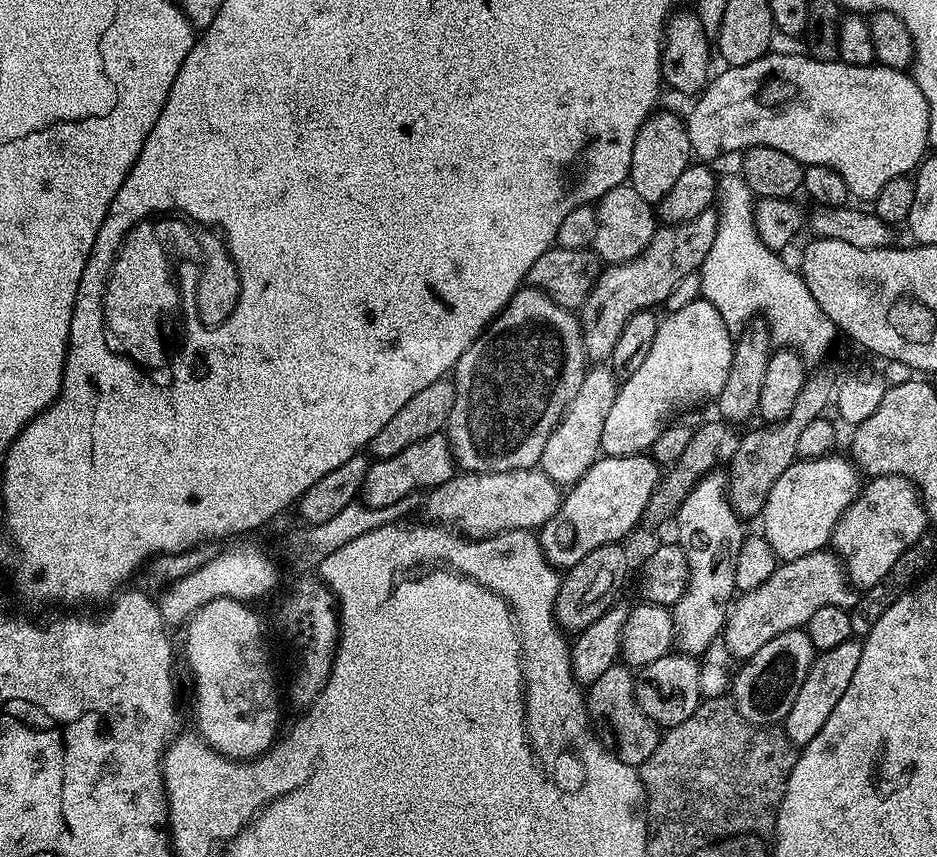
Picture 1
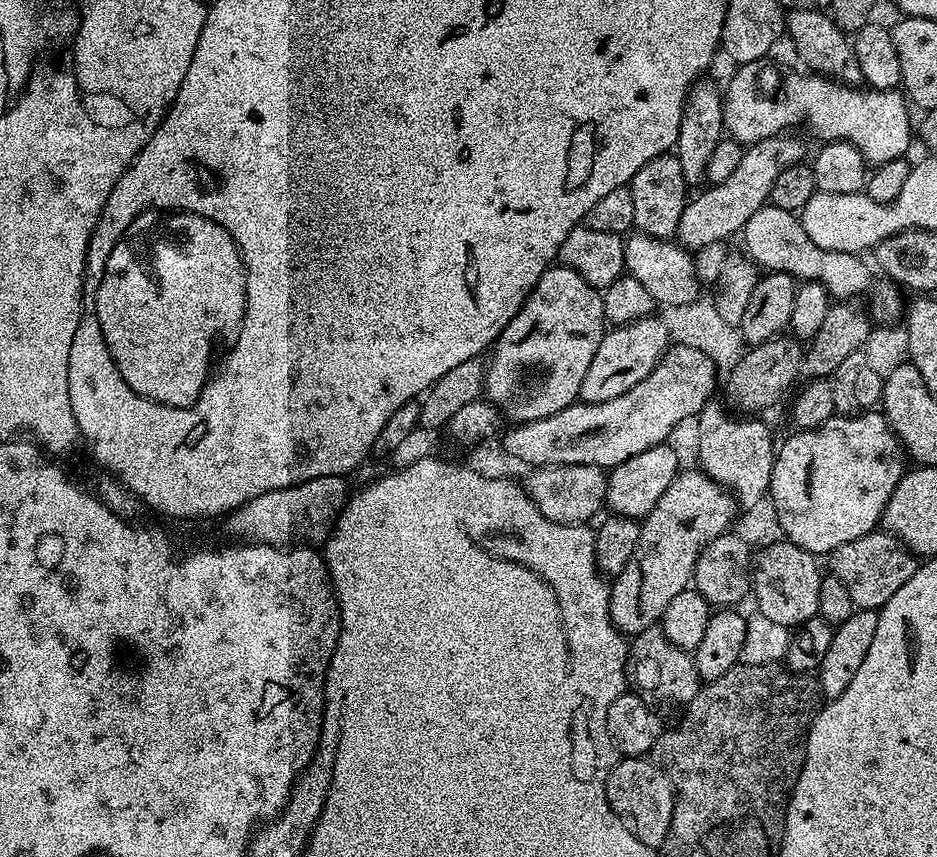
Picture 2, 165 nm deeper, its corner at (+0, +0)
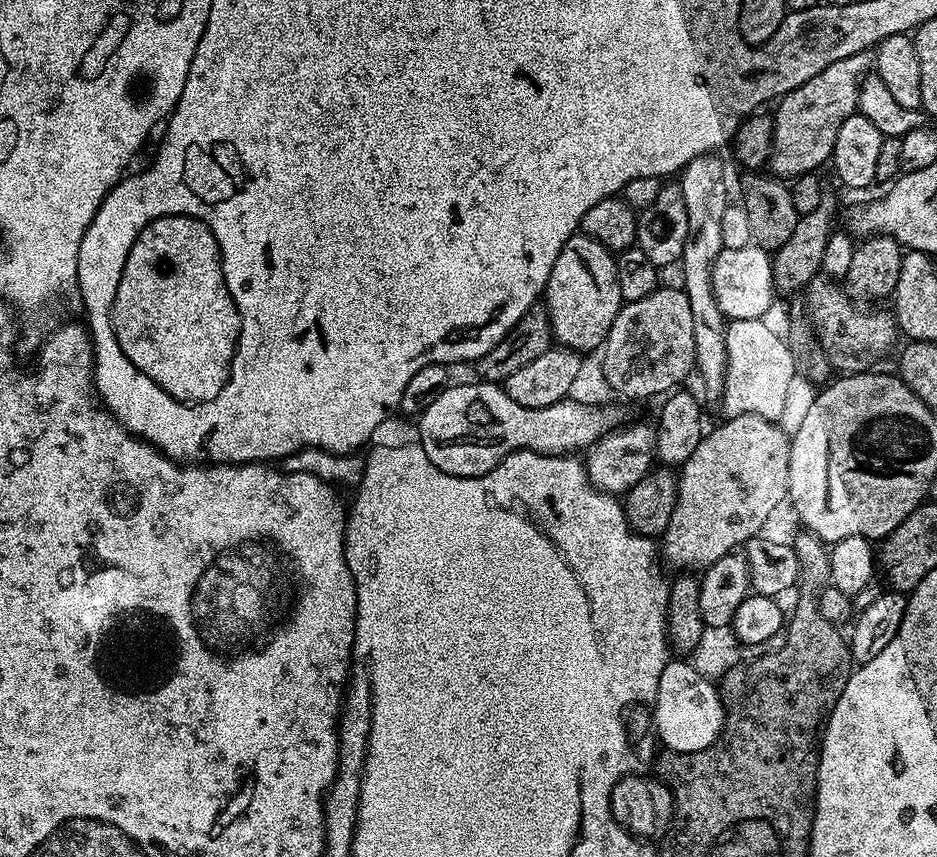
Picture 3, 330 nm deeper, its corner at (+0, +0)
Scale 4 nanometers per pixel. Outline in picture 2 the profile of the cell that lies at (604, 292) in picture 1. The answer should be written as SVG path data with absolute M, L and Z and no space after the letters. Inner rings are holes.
M783 134L768 137L756 144L747 145L742 162L734 169L734 174L726 182L705 187L705 192L695 193L682 210L676 236L679 243L689 250L697 250L714 241L728 242L732 235L743 233L746 222L753 214L769 203L768 195L778 182L778 174L790 166L801 163L804 157L804 144L796 134Z

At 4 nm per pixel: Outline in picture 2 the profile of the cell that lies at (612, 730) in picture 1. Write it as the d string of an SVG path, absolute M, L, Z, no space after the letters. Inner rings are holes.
M663 627L647 628L631 637L628 649L627 679L636 683L640 696L649 701L677 700L680 706L687 706L702 687L702 681L693 653L684 652L670 638L666 638Z

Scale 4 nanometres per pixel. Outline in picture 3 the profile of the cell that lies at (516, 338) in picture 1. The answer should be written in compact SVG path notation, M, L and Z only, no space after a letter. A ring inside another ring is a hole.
M583 234L571 236L562 246L558 254L558 262L554 262L554 270L550 270L550 278L544 287L543 303L550 314L552 334L557 345L570 348L574 352L587 354L601 347L608 338L608 331L614 318L620 313L622 299L618 286L617 257L602 242Z

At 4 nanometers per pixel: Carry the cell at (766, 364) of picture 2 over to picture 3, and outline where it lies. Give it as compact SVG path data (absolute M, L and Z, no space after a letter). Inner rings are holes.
M821 274L813 278L806 289L806 312L812 321L812 328L816 332L818 342L822 350L828 355L828 362L833 369L840 374L851 374L853 372L866 372L877 367L876 364L888 352L888 347L898 337L898 329L893 313L867 312L867 307L861 306L853 301L847 291L837 281Z

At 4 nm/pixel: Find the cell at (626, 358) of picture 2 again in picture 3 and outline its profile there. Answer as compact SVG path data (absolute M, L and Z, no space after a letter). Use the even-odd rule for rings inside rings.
M659 286L646 297L638 298L637 301L627 301L610 326L608 338L602 345L603 352L605 382L618 395L625 396L628 400L644 400L647 396L663 397L677 386L683 385L696 366L694 314L690 314L690 302L683 287Z

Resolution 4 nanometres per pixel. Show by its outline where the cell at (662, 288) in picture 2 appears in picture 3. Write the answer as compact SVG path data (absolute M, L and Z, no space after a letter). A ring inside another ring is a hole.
M755 242L738 249L723 248L718 258L714 258L712 289L718 310L722 310L728 320L758 320L767 317L767 312L772 308L772 299L778 296L769 249L761 248Z

